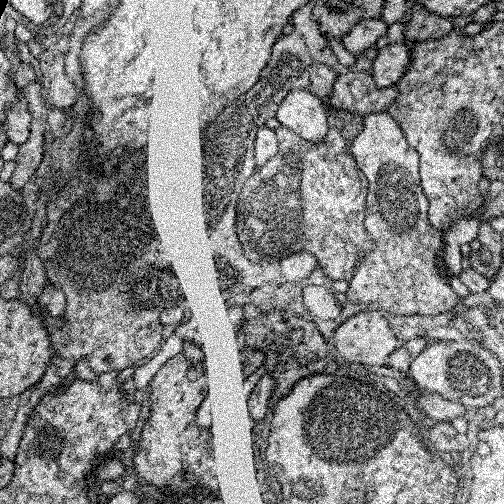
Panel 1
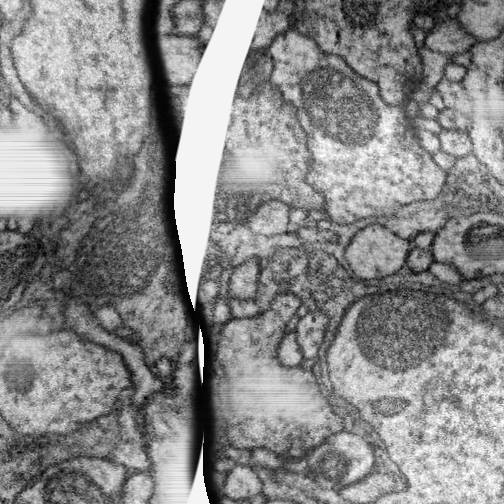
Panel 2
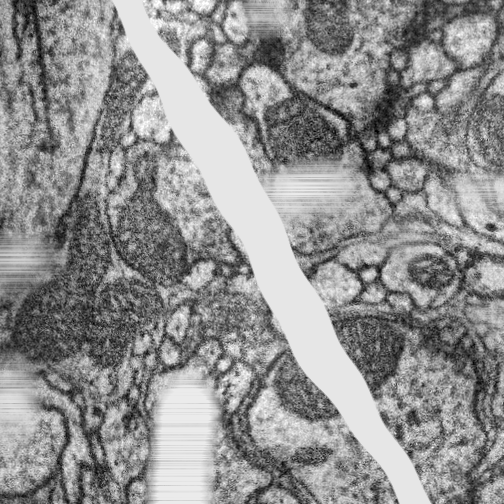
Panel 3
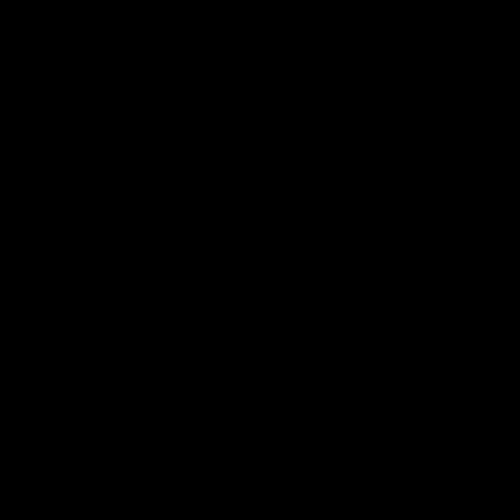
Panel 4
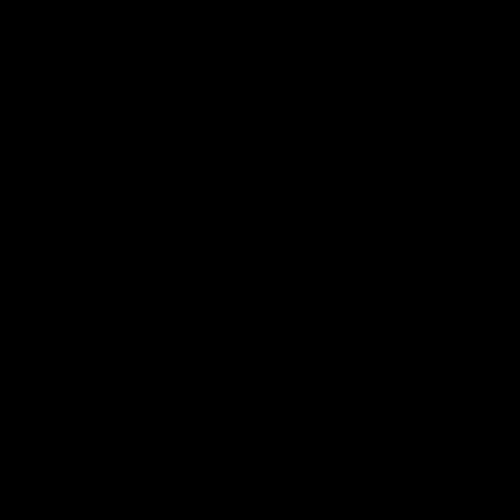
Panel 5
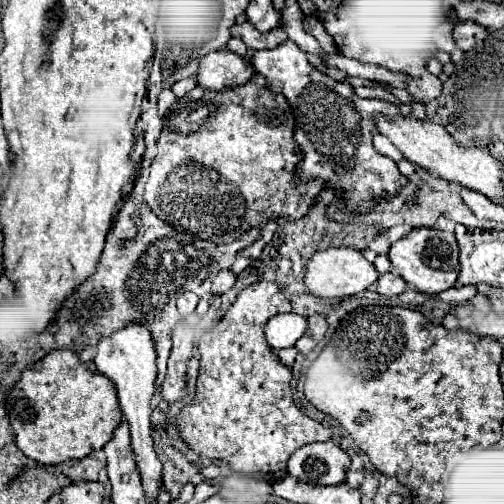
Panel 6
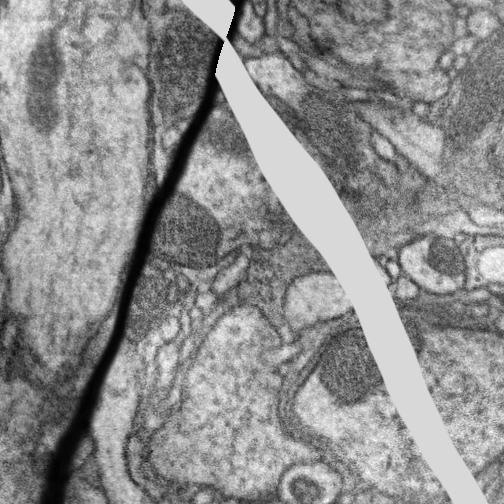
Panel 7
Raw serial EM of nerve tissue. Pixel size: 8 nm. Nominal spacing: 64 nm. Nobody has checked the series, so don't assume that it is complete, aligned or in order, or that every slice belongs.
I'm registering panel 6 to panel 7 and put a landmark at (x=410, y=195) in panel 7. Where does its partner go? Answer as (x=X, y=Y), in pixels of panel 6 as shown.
(x=410, y=188)

